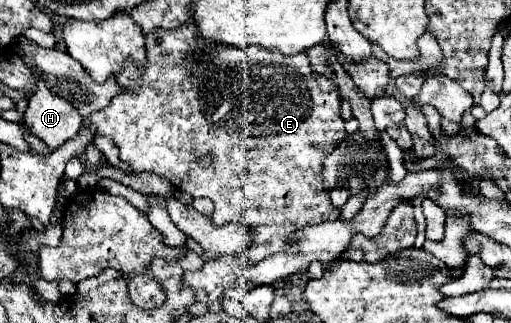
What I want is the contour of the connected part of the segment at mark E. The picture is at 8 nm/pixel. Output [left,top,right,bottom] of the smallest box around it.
[86,22,348,262]

